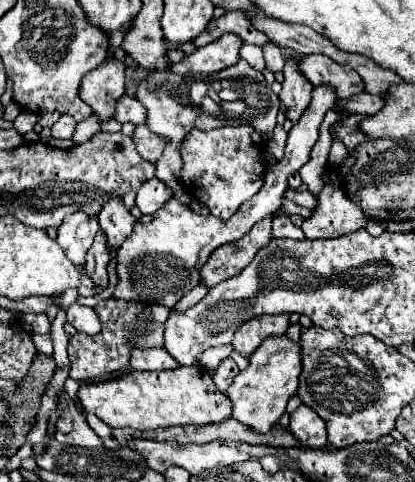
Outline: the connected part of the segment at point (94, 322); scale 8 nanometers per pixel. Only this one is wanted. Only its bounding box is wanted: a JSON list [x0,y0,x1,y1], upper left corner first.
[68,303,100,335]

